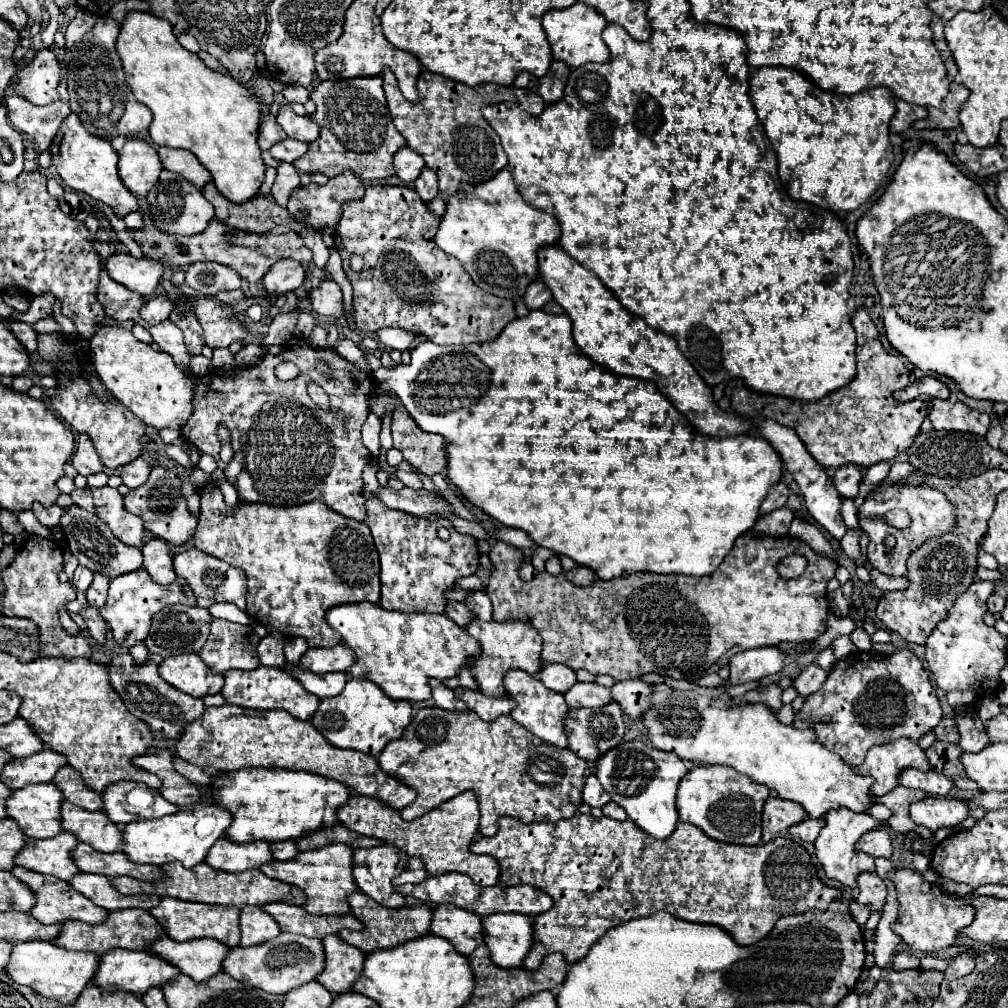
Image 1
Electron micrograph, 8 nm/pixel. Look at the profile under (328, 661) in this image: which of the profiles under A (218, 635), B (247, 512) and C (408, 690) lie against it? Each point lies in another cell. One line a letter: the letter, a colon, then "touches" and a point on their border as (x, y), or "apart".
A: apart
B: touches (325, 646)
C: touches (352, 654)

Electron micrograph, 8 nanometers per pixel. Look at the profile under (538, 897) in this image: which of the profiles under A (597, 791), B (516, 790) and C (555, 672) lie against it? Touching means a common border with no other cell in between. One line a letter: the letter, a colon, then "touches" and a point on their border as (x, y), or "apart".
A: apart
B: apart
C: apart

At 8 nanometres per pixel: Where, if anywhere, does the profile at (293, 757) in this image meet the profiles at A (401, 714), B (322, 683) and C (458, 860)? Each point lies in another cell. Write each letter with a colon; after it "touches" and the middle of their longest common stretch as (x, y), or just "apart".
A: touches (338, 745)
B: apart
C: touches (379, 799)

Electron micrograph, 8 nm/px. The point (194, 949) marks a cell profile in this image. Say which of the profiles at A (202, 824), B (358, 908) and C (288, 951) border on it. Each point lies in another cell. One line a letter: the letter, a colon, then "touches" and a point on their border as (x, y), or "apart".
A: apart
B: apart
C: touches (224, 959)

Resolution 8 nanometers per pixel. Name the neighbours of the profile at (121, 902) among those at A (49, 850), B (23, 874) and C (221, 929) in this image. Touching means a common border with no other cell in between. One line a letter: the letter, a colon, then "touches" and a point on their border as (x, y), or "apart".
A: touches (73, 876)
B: touches (88, 897)
C: touches (156, 905)

